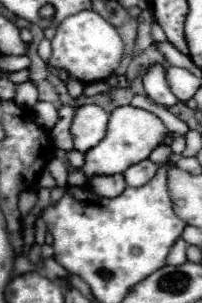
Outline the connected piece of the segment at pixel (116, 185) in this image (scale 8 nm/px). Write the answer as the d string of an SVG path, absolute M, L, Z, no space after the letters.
M94 175L88 179L88 185L100 197L116 197L126 187L126 181L122 175Z

